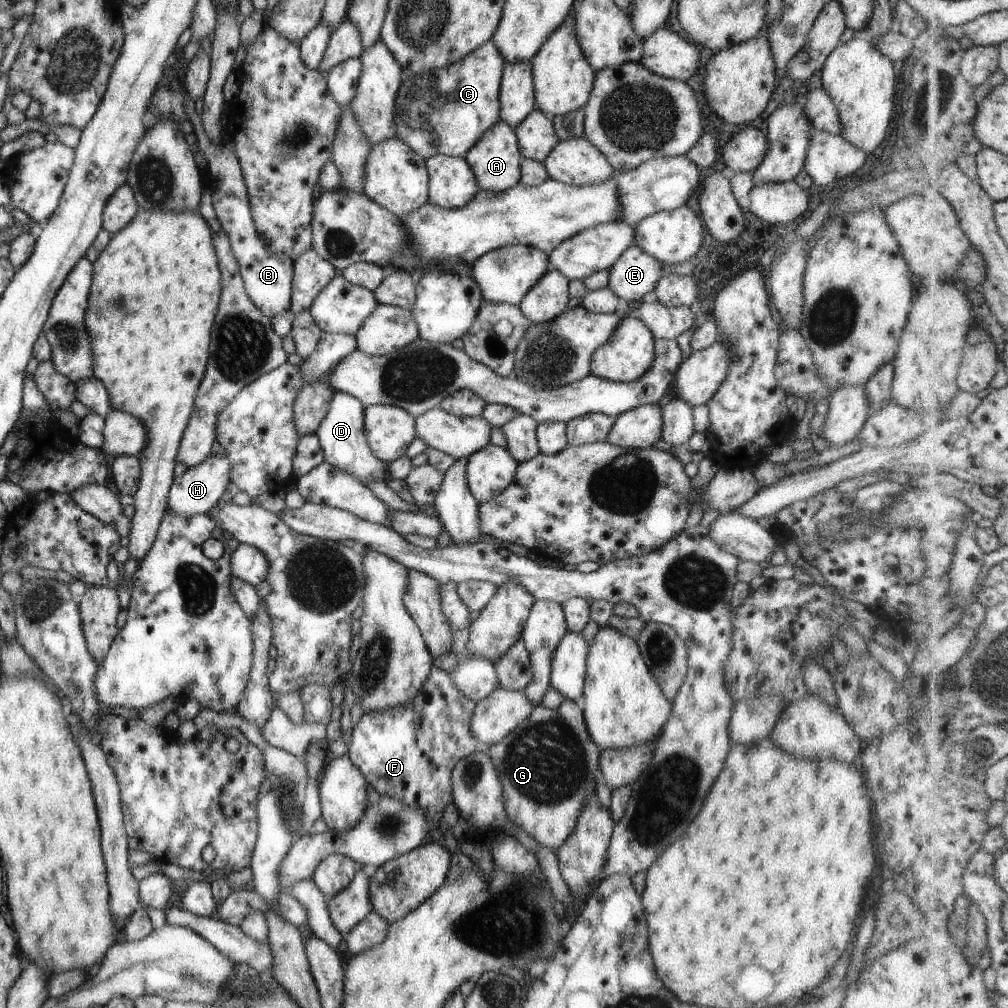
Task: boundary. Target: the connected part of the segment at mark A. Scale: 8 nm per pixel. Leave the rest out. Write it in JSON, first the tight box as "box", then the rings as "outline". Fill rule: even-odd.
{"box":[463,119,520,192],"outline":[[[498,119],[476,142],[475,146],[463,157],[469,166],[471,173],[475,176],[478,190],[489,190],[490,192],[502,192],[520,181],[520,153],[517,147],[515,130],[507,122]]]}

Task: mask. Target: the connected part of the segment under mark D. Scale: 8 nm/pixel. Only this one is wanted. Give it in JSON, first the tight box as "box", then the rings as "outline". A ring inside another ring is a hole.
{"box":[315,392,390,484],"outline":[[[335,392],[329,402],[329,408],[325,412],[319,428],[315,435],[319,440],[321,450],[323,450],[324,462],[329,466],[337,468],[339,472],[345,472],[347,476],[357,480],[359,484],[366,484],[371,480],[390,480],[387,468],[389,463],[382,462],[373,456],[371,448],[363,433],[364,407],[356,397],[345,392]]]}

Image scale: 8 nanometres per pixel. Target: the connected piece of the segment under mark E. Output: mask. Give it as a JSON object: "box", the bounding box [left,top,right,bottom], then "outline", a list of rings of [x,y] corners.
{"box":[607,244,663,304],"outline":[[[631,244],[608,270],[607,287],[621,301],[629,304],[646,299],[663,275],[663,264]]]}

